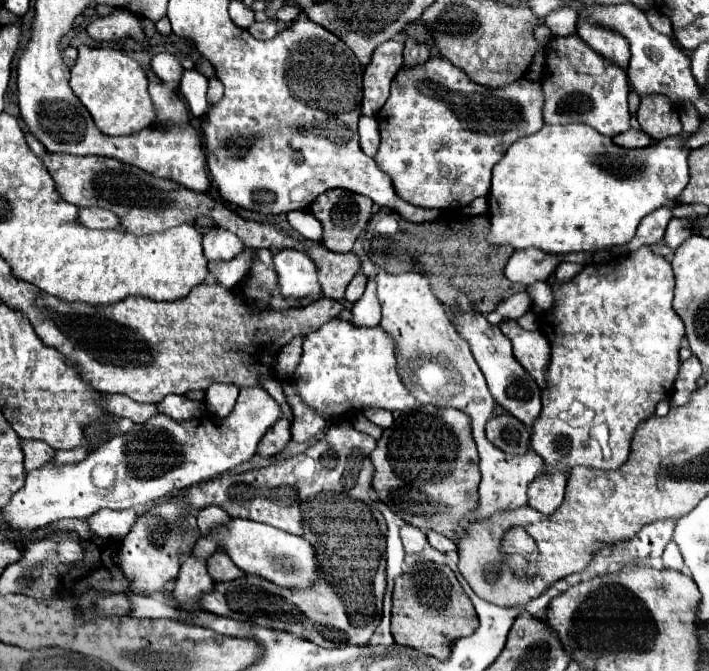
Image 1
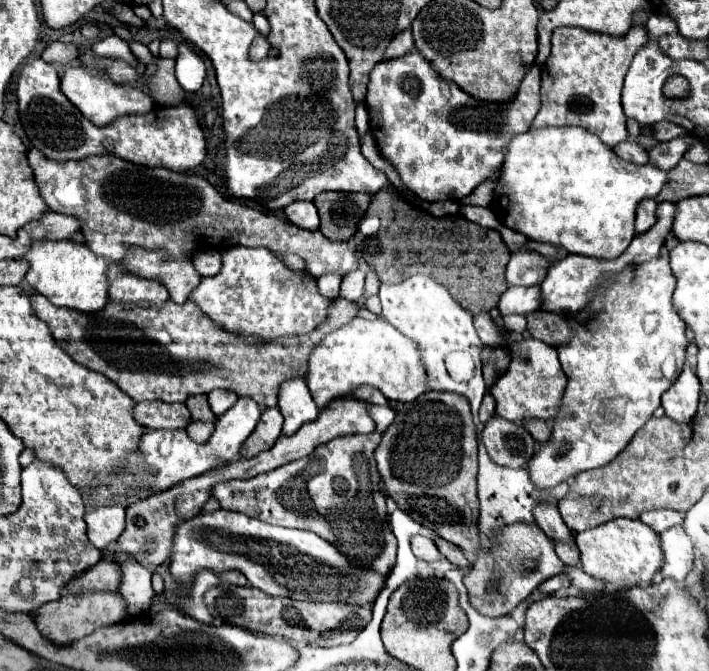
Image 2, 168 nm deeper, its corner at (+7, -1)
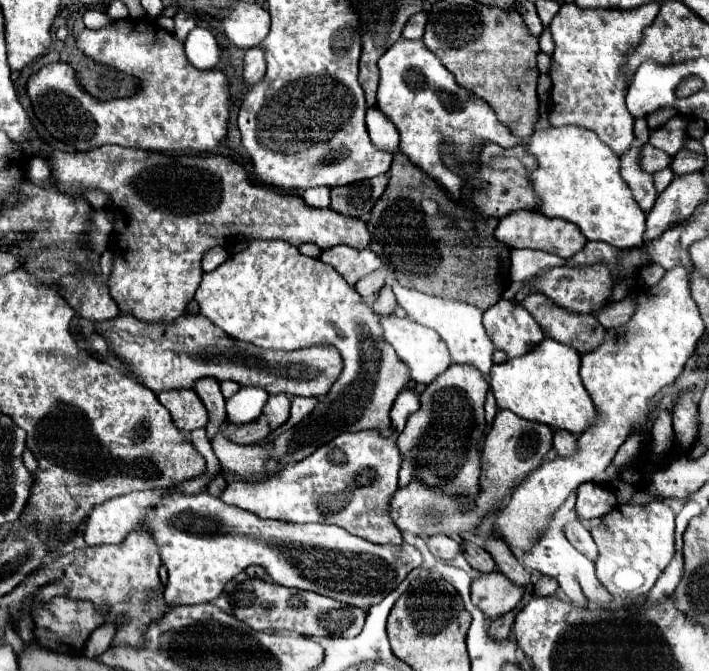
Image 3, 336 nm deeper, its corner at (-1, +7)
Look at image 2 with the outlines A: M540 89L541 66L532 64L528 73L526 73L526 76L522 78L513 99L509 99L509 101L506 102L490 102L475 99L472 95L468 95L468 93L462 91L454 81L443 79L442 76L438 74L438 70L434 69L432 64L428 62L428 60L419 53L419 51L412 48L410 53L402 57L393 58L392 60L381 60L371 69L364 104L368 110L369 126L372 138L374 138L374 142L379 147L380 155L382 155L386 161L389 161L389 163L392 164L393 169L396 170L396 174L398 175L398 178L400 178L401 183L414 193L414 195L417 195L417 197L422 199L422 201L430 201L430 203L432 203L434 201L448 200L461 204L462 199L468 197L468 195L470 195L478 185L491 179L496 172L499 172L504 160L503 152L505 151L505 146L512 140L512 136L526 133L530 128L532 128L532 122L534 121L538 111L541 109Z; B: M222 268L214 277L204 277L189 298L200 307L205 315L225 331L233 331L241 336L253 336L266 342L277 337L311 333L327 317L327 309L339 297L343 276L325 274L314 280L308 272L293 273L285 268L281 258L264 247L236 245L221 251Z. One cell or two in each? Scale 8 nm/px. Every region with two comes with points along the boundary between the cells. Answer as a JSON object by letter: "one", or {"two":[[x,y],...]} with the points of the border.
{"A":"one","B":{"two":[[317,280],[316,287],[318,292],[332,300]]}}

